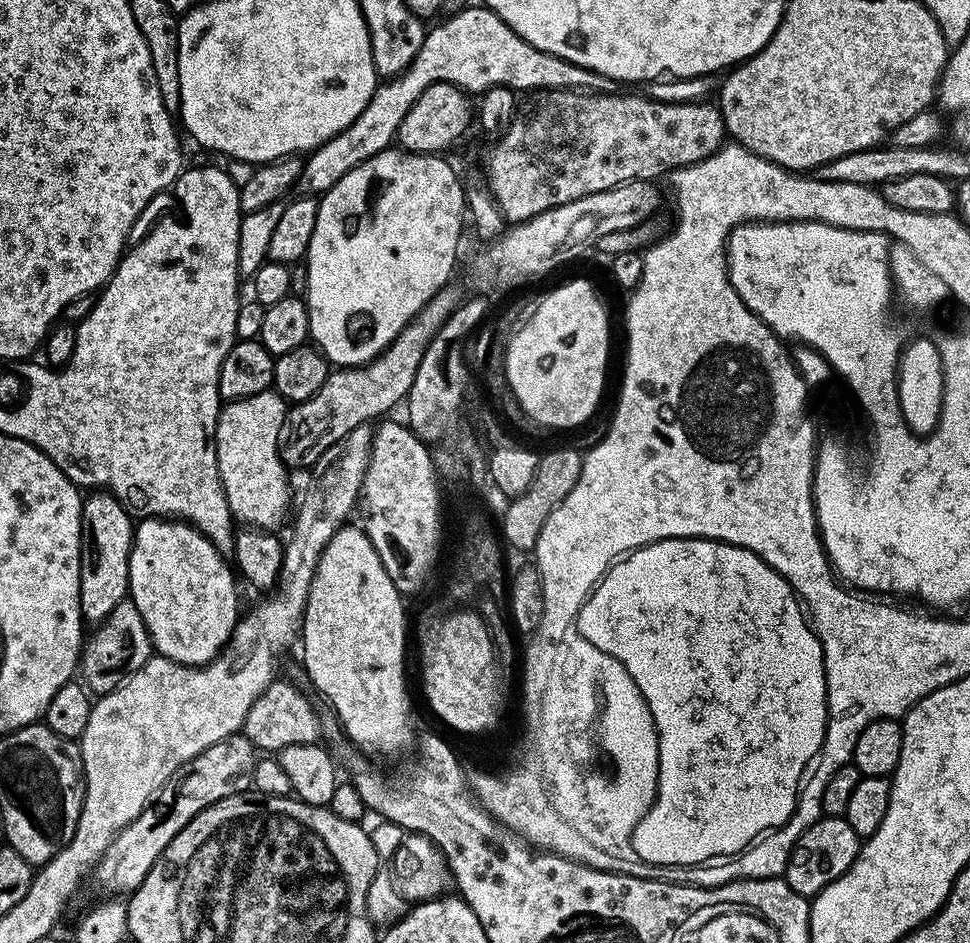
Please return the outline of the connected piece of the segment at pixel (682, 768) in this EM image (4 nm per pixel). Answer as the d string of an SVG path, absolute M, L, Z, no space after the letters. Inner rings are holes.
M732 548L732 576L736 576L736 580L732 580L732 676L696 676L696 664L700 664L700 660L696 660L696 644L688 644L688 640L692 640L692 632L688 632L688 628L684 628L684 624L680 624L680 620L684 620L684 612L680 612L680 608L672 608L672 604L676 604L676 592L664 592L664 584L660 584L660 588L644 588L644 592L638 592L640 588L640 560L636 560L636 556L632 556L632 560L628 560L628 564L624 564L621 561L613 563L611 567L603 573L602 579L604 578L604 581L602 581L601 584L599 581L599 583L595 585L592 594L589 595L585 603L581 605L580 615L576 620L577 630L579 628L581 634L592 643L589 645L591 645L593 649L613 656L616 660L620 660L625 664L626 672L636 672L636 676L640 676L640 684L644 684L644 692L648 692L648 700L652 700L652 712L656 712L656 720L660 720L660 733L655 735L655 739L658 741L658 791L656 793L656 799L652 807L648 809L647 814L637 821L636 827L633 828L630 833L632 848L636 851L632 852L635 853L639 859L650 862L651 864L707 865L713 857L724 858L727 857L729 853L742 851L755 836L760 836L763 832L768 834L773 830L779 830L779 828L792 817L793 812L796 810L796 802L800 795L802 781L805 779L810 765L819 757L820 747L822 746L824 735L826 734L826 726L828 725L828 669L826 667L826 652L824 656L824 644L819 640L821 637L818 635L817 629L810 623L805 609L796 612L796 604L792 604L792 596L788 596L788 588L784 588L784 584L780 584L780 580L776 580L776 576L772 576L772 572L768 572L768 568L764 568L764 564L760 564L760 560L756 560L756 556L748 556L748 552L740 552L740 548Z

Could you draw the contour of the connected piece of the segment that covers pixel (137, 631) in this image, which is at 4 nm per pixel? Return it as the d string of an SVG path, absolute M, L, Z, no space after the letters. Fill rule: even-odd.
M131 602L118 605L97 628L100 629L87 637L82 648L83 683L93 693L105 694L114 691L121 681L139 671L154 656L154 645L142 614Z

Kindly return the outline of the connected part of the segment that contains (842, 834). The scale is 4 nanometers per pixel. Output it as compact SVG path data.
M825 815L815 820L789 851L788 866L784 870L783 879L798 894L815 898L827 884L837 880L855 862L861 847L862 838L844 816Z

